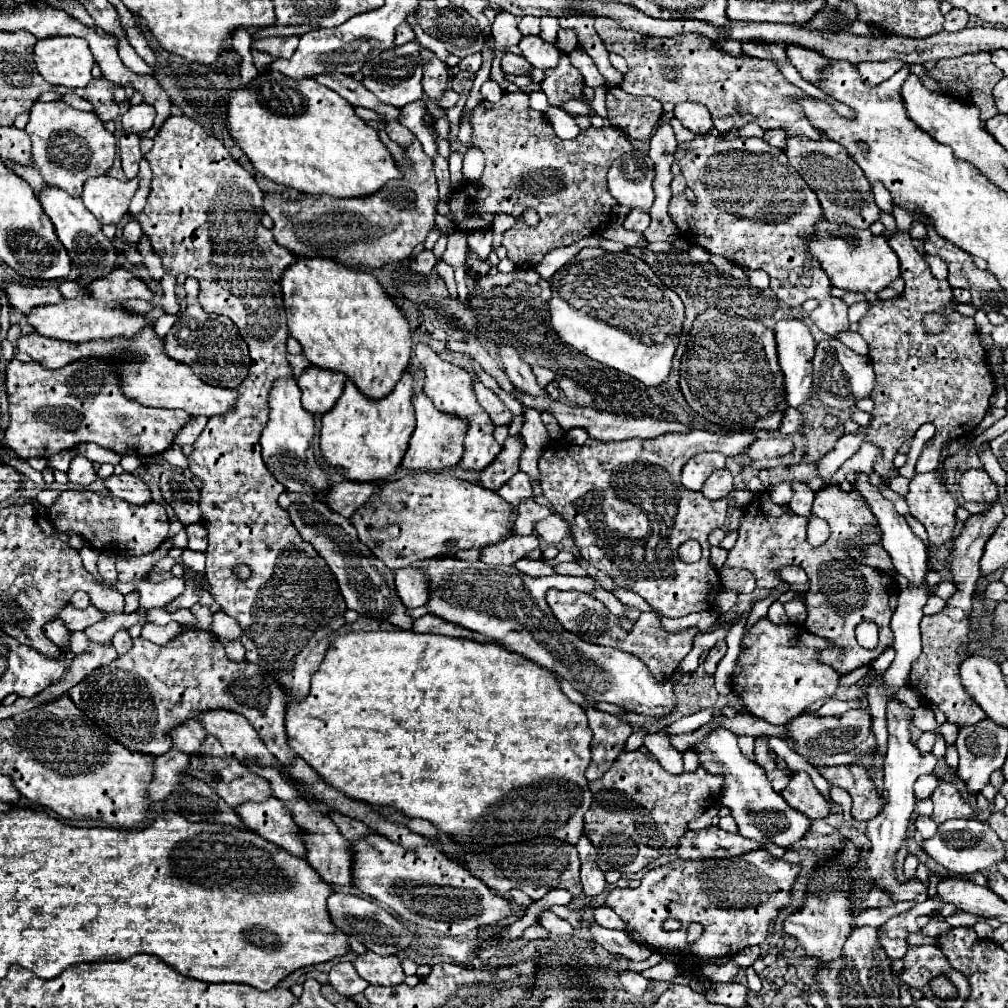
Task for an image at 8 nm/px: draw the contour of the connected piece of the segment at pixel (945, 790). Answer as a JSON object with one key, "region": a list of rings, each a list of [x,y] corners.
{"region":[[[942,781],[936,791],[930,795],[930,799],[934,801],[934,813],[932,819],[936,825],[942,825],[948,819],[976,819],[976,811],[972,809],[972,805],[956,791],[954,783],[950,781]]]}

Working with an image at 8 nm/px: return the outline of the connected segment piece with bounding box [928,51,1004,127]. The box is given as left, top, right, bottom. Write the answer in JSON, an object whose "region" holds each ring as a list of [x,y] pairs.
{"region":[[[988,51],[968,53],[968,55],[962,55],[962,57],[954,57],[954,59],[940,59],[940,61],[936,61],[934,69],[928,71],[928,77],[938,81],[940,89],[946,91],[950,97],[958,99],[960,103],[976,105],[980,109],[980,123],[982,123],[982,127],[986,125],[986,121],[992,115],[998,113],[992,89],[1004,77],[1004,73],[990,61],[990,53]]]}

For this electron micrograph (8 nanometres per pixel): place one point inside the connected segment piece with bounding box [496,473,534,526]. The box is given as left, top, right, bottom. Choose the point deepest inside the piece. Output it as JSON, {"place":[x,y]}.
{"place":[518,487]}

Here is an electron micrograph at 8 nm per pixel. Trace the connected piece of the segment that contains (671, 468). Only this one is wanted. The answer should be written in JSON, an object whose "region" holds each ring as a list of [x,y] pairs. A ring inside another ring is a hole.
{"region":[[[694,429],[688,435],[662,435],[656,439],[588,439],[584,445],[572,445],[564,439],[550,441],[538,461],[540,485],[554,511],[572,521],[574,541],[586,561],[590,561],[602,573],[610,575],[618,587],[638,593],[664,617],[684,617],[716,605],[716,597],[720,593],[718,589],[722,589],[722,585],[718,571],[708,563],[708,535],[712,529],[724,525],[732,495],[712,501],[706,499],[700,491],[686,491],[686,487],[680,485],[680,469],[696,453],[715,451],[732,457],[744,453],[752,441],[754,437],[748,433],[718,437],[716,433],[700,429]],[[686,539],[700,541],[702,559],[698,563],[686,565],[678,559],[678,547]]]}

